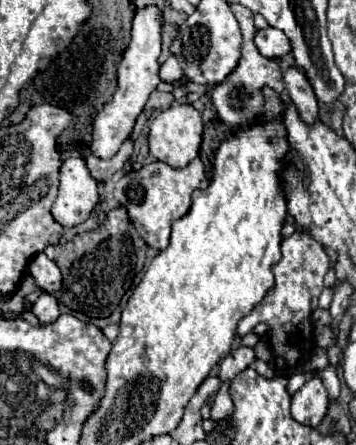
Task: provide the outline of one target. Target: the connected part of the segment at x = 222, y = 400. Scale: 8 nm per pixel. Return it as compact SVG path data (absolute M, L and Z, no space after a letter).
M226 382L220 390L218 390L218 394L216 394L216 400L214 400L214 404L212 404L212 410L210 410L210 418L212 420L222 420L222 418L226 418L226 416L232 416L232 412L234 412L234 402L232 402L232 398L230 398L230 382Z

